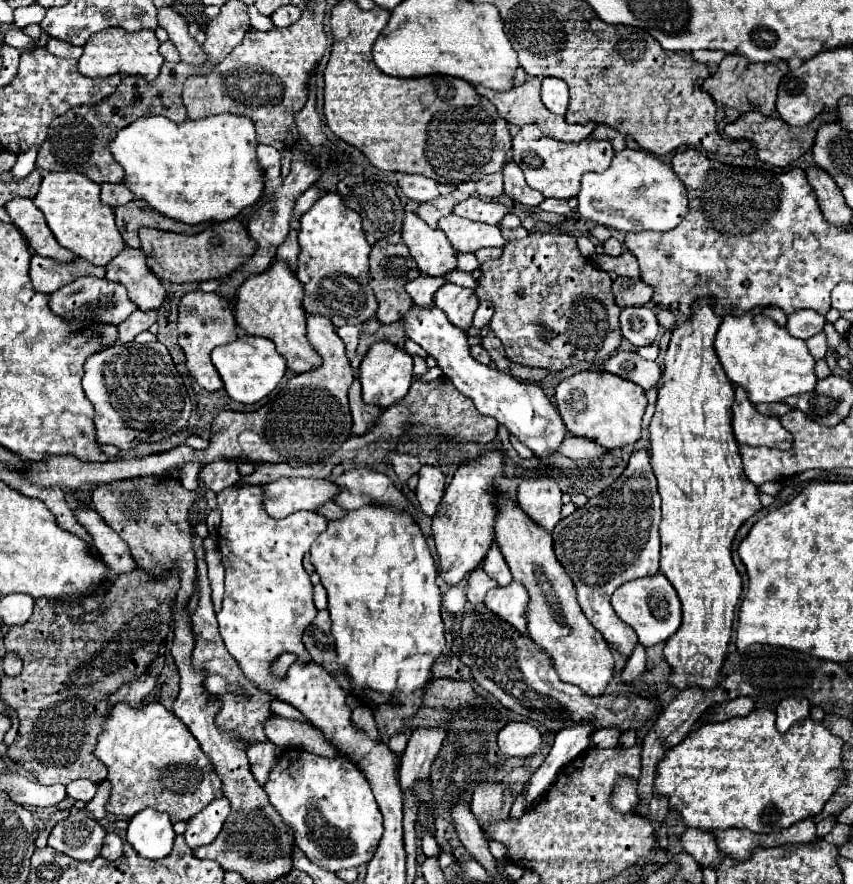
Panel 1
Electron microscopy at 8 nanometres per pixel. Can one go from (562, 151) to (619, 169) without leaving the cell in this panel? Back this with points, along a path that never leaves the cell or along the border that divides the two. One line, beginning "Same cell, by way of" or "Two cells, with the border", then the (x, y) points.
Two cells, with the border (577, 197), (579, 189), (581, 188), (582, 176), (586, 172), (605, 172), (610, 167), (610, 164), (614, 159), (615, 153)

